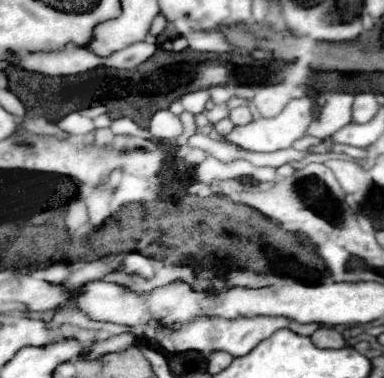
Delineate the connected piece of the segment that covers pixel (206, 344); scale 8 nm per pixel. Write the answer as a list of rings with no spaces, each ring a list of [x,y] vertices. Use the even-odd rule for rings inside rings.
[[[255,316],[255,318],[237,318],[237,320],[223,320],[223,318],[195,318],[187,322],[183,328],[171,332],[163,330],[165,336],[169,336],[175,344],[175,352],[185,350],[199,350],[199,352],[211,352],[211,350],[225,350],[231,356],[245,356],[251,352],[261,340],[269,338],[273,332],[287,328],[289,318],[279,316]]]

